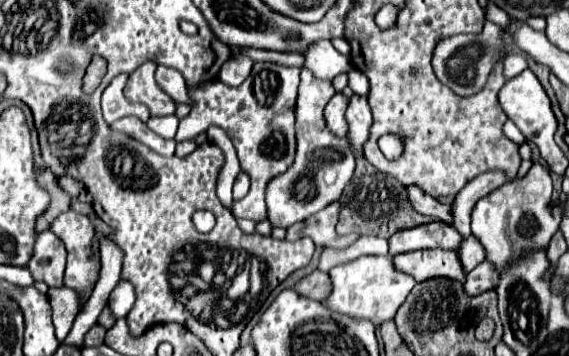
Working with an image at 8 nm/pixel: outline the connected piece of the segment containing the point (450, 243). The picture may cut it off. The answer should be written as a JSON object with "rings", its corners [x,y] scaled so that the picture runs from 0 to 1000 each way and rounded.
{"rings":[[[761,618],[743,635],[726,635],[715,646],[701,646],[684,669],[684,708],[712,713],[729,702],[750,702],[750,697],[775,697],[775,702],[803,702],[807,680],[814,669],[796,646],[796,635]]]}

